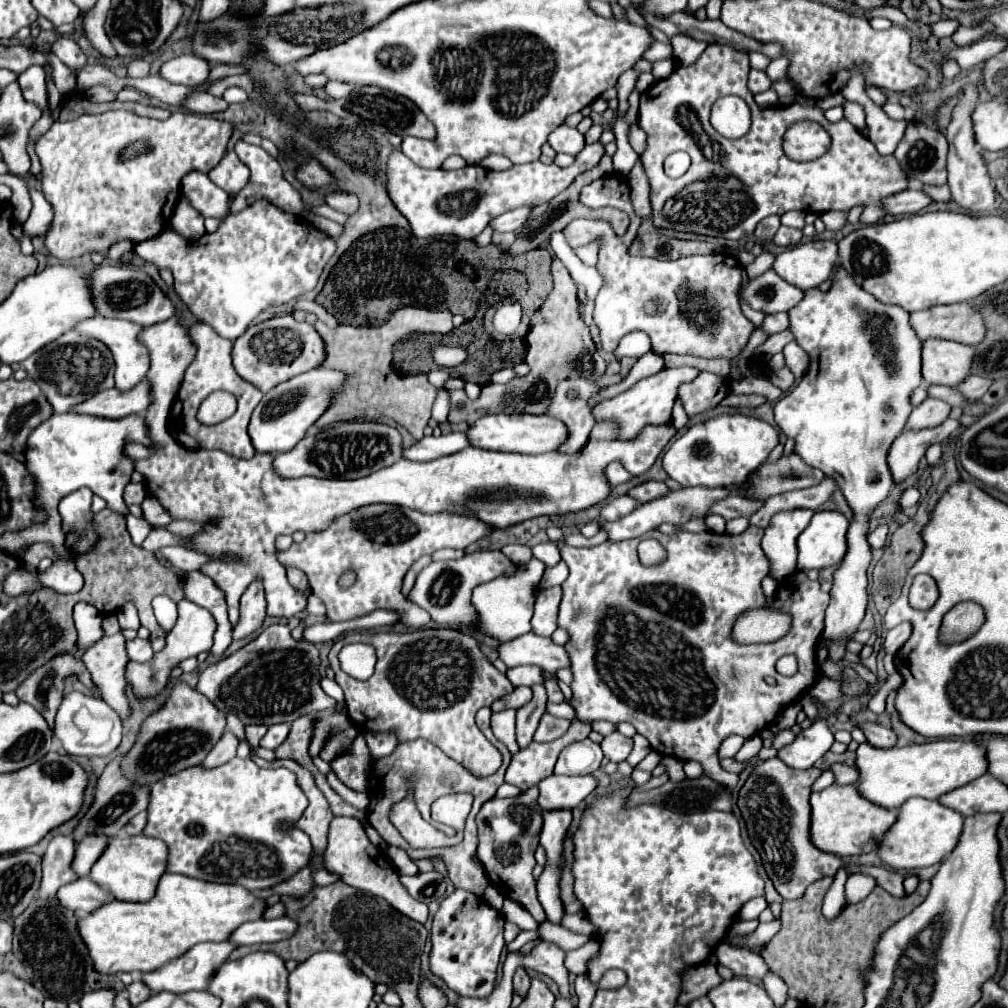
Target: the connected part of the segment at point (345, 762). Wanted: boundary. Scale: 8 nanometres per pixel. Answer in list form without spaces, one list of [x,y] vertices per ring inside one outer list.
[[[362,734],[352,742],[352,750],[332,762],[332,770],[348,788],[356,792],[368,792],[370,776],[370,750]]]

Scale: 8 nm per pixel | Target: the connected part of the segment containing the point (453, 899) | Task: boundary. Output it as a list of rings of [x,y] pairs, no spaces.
[[[462,888],[454,890],[440,902],[440,908],[434,914],[430,932],[432,972],[438,974],[448,984],[448,988],[458,992],[460,996],[482,998],[490,994],[496,982],[500,952],[504,948],[504,922],[504,916],[494,910],[484,898]]]

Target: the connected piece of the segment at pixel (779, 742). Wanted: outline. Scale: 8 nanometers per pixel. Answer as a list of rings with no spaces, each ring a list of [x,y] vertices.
[[[784,728],[784,730],[780,730],[780,732],[776,734],[776,738],[774,738],[774,748],[778,750],[778,748],[790,744],[794,738],[796,738],[796,734],[792,732],[792,728]]]

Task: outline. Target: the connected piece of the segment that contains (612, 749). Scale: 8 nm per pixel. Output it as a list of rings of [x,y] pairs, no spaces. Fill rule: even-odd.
[[[614,730],[612,734],[604,736],[602,740],[602,750],[604,750],[604,756],[610,760],[610,762],[622,762],[628,758],[628,754],[632,752],[632,738],[626,738],[622,736],[618,730]]]

